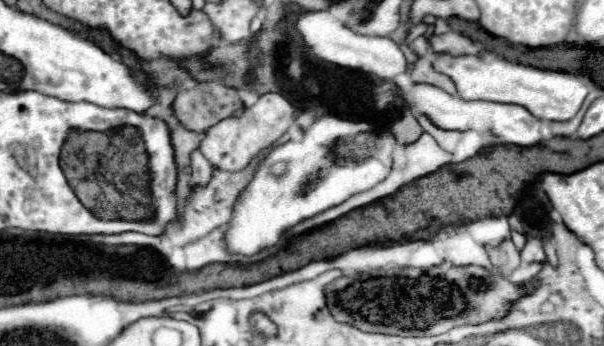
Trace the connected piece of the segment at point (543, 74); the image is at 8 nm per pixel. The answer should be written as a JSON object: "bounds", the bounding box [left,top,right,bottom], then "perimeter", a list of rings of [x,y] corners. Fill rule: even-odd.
{"bounds":[432,52,588,120],"perimeter":[[[446,52],[434,54],[432,68],[444,76],[448,76],[458,90],[458,96],[464,100],[490,100],[490,102],[506,102],[506,104],[522,104],[540,120],[570,120],[578,108],[582,106],[588,88],[578,80],[578,76],[570,76],[568,72],[556,70],[540,70],[508,60],[484,60],[480,56],[452,56]]]}

